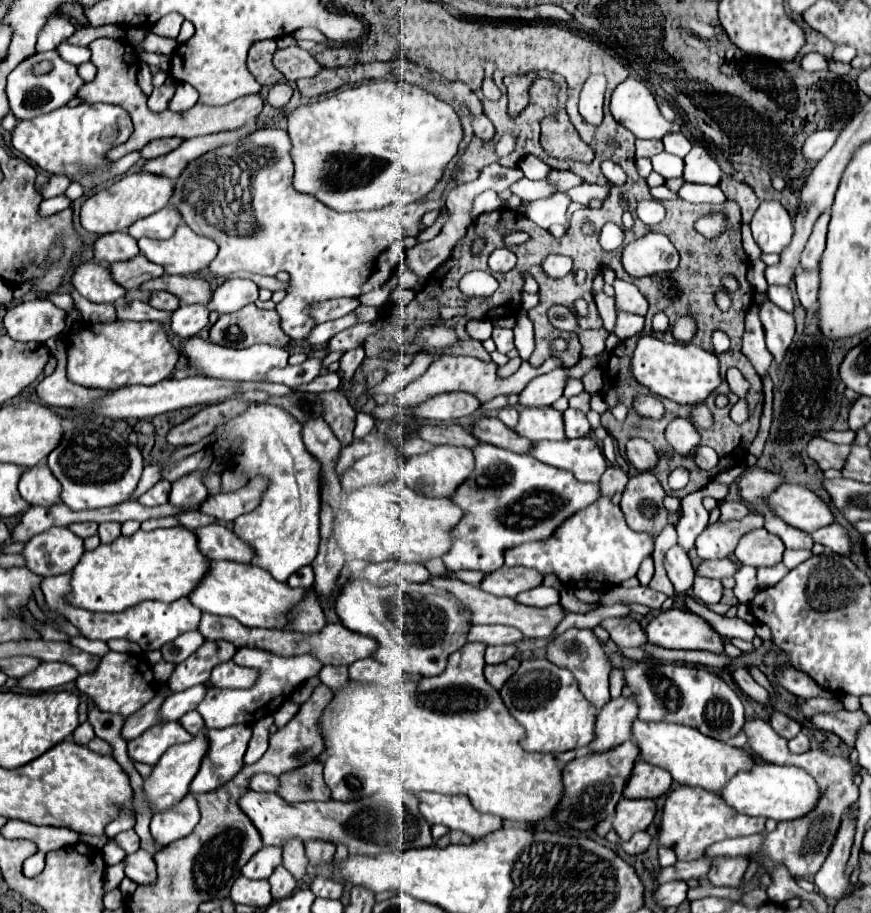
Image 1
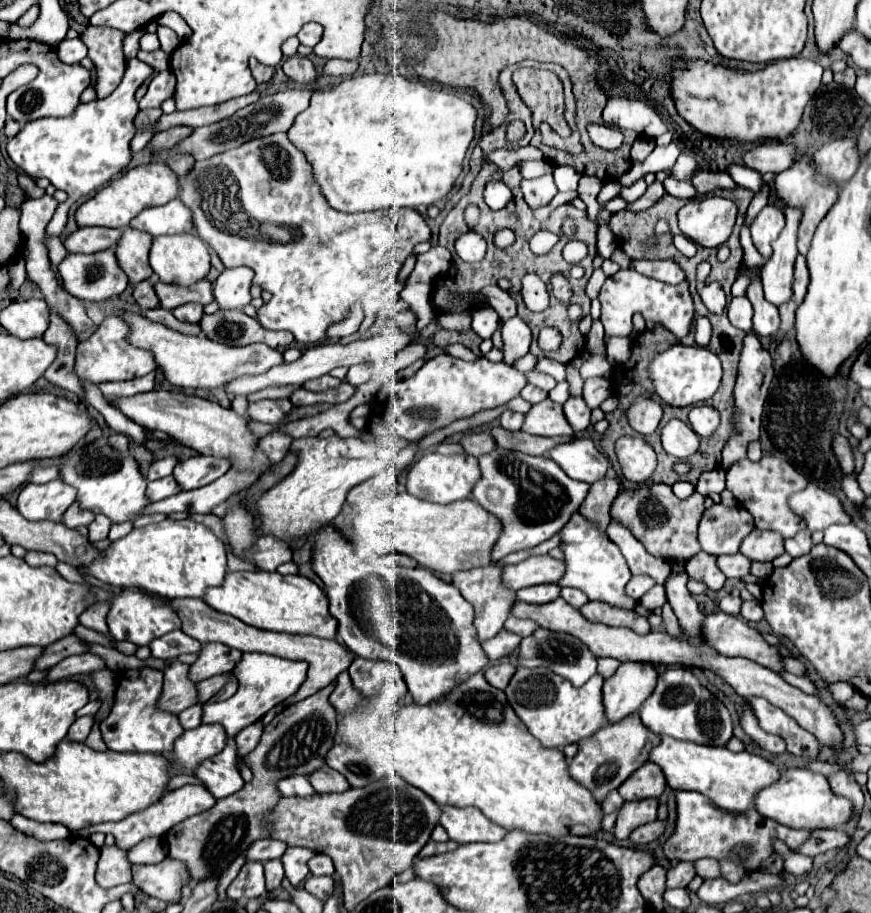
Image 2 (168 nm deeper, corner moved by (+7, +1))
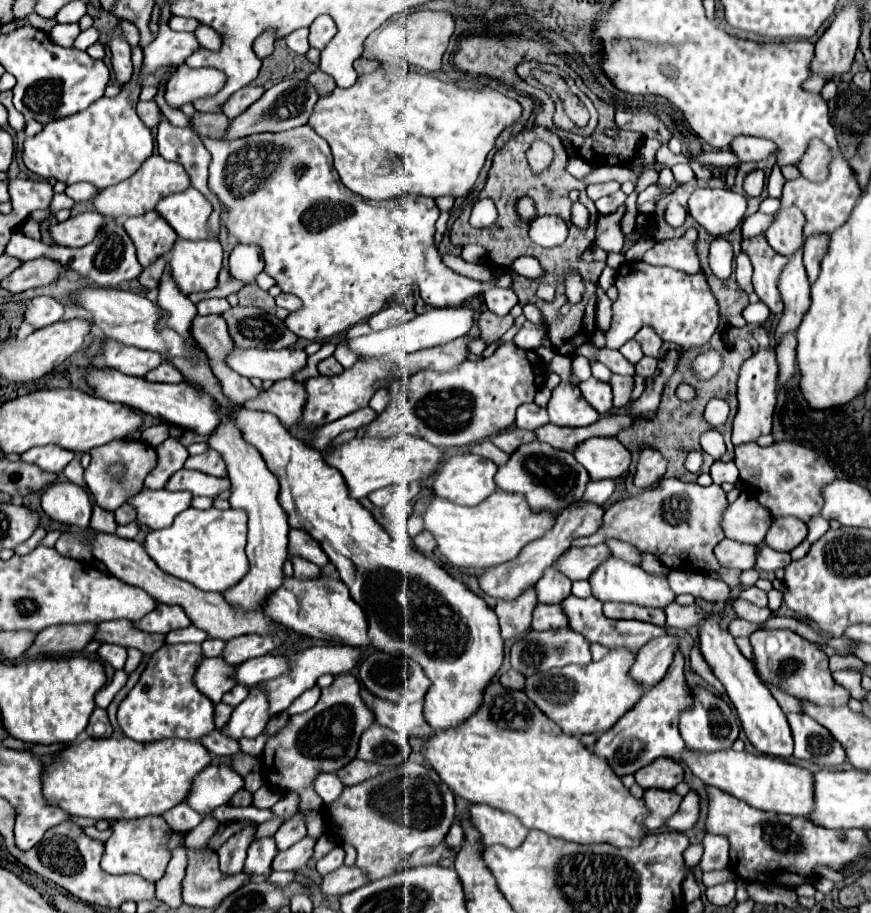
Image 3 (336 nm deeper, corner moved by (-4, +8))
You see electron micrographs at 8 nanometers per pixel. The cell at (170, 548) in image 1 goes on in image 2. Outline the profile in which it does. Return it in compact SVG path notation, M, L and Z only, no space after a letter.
M165 519L163 523L147 525L141 529L133 529L123 539L111 543L109 549L105 549L105 555L91 563L89 567L83 567L85 573L111 583L121 589L137 587L145 589L149 593L157 593L161 597L203 597L209 587L223 585L225 573L227 573L227 551L223 541L203 523L197 523L193 519Z

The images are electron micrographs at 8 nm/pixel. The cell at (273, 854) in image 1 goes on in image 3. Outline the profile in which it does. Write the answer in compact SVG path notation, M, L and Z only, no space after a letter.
M300 812L298 816L294 816L292 820L288 820L288 822L284 822L280 826L280 830L276 832L274 840L276 840L278 850L286 850L292 844L296 844L298 840L302 840L304 836L306 836L306 826L302 822L302 812Z

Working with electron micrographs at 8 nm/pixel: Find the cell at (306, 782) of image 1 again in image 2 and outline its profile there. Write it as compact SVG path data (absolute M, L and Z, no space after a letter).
M323 767L319 771L315 771L309 781L313 783L317 793L341 793L347 791L351 785L345 779L345 775L341 775L339 771L331 769L331 767Z

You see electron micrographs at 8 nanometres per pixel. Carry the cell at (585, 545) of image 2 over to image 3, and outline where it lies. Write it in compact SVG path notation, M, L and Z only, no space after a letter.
M608 556L608 560L604 560L604 564L600 564L600 568L592 572L588 582L592 586L592 596L598 598L600 602L628 602L636 606L666 608L674 600L674 594L664 576L646 574L640 566L634 566L616 556Z

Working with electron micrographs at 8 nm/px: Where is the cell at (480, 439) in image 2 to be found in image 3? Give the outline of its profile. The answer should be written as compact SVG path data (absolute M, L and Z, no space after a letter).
M508 428L508 430L502 430L500 434L490 436L490 442L500 450L504 450L506 454L512 454L520 444L532 442L532 440L534 440L534 432L520 430L520 428Z

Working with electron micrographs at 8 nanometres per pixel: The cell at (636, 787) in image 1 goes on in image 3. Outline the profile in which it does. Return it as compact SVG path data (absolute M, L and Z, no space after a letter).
M660 758L654 760L652 764L640 768L640 772L634 774L636 782L648 790L648 788L660 788L660 790L674 790L676 784L682 782L684 770L680 762L672 758Z

